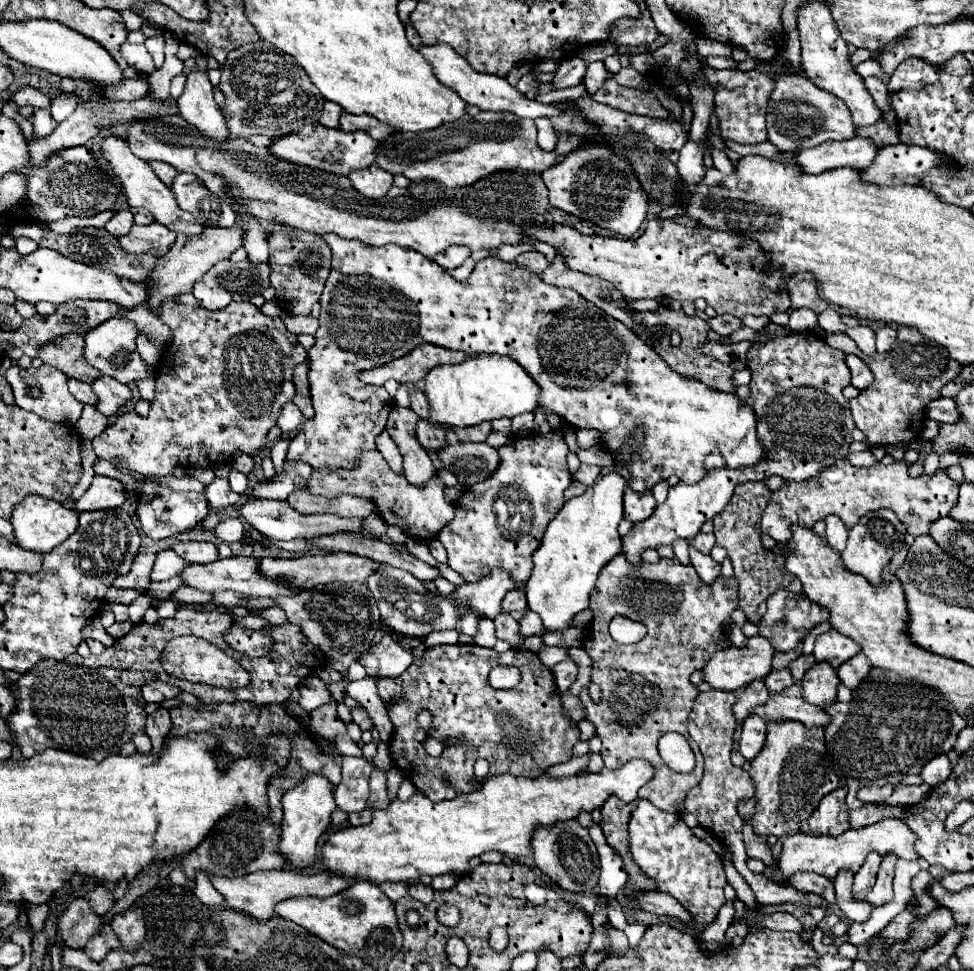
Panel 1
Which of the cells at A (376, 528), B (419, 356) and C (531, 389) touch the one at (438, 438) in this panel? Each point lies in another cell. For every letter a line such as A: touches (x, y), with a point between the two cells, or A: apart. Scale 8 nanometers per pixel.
A: apart
B: apart
C: touches (436, 425)

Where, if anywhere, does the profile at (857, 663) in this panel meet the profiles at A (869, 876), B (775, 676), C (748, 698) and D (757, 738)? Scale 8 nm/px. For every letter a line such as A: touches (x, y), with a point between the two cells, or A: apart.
A: apart
B: apart
C: apart
D: apart

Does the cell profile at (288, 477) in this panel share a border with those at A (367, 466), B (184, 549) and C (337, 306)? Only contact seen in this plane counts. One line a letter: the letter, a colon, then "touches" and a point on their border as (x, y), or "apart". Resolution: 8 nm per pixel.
A: touches (308, 478)
B: apart
C: touches (301, 460)

